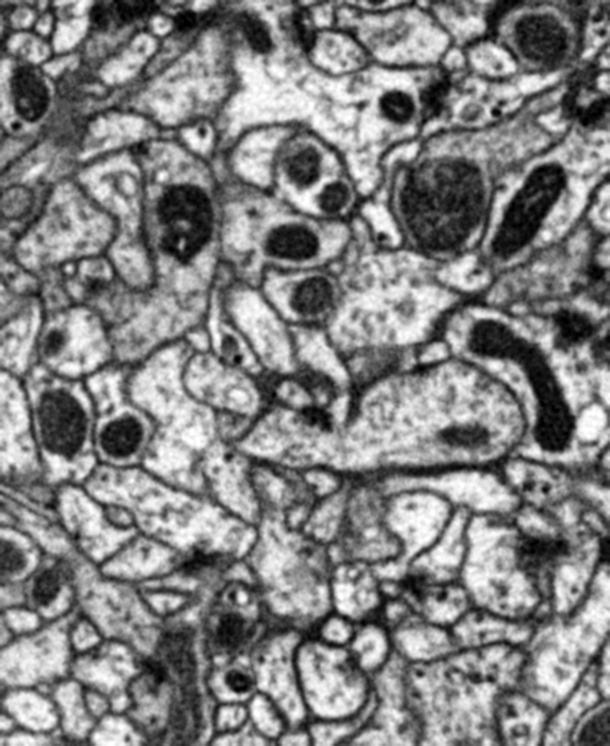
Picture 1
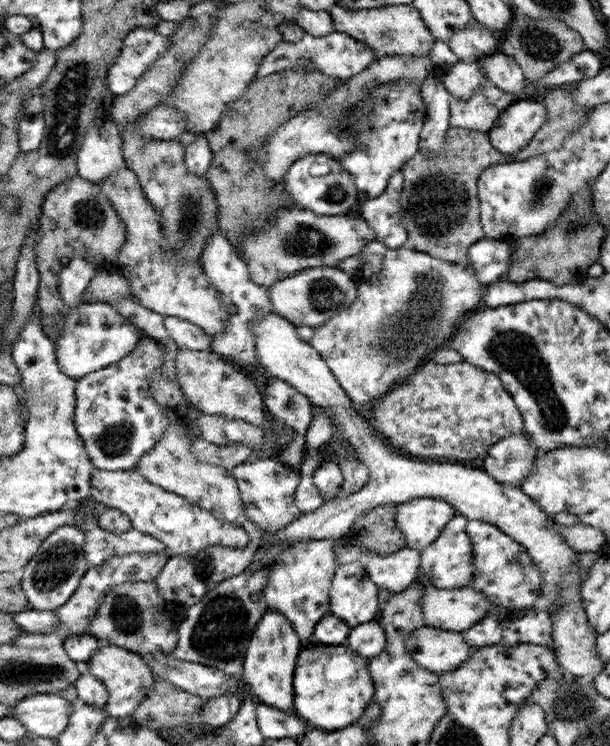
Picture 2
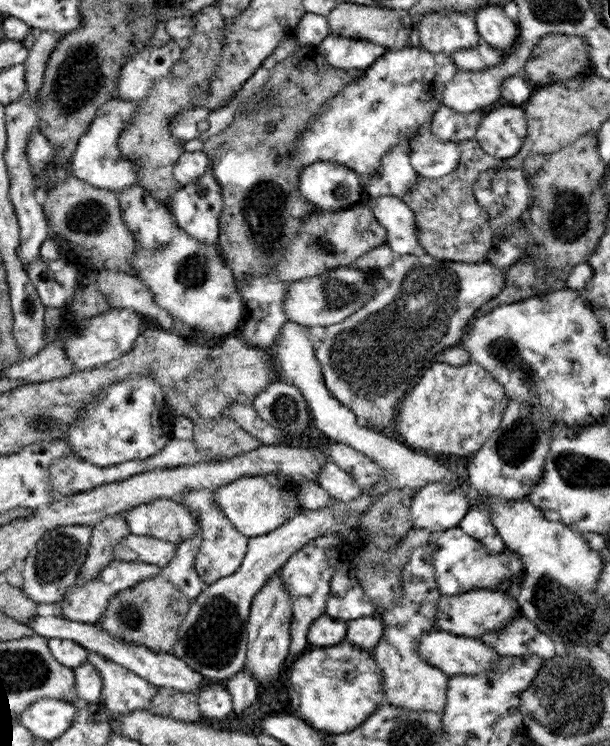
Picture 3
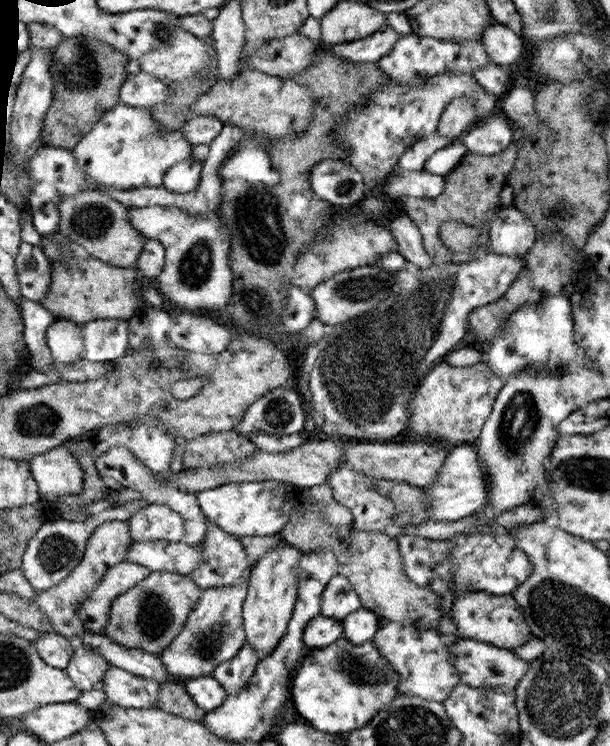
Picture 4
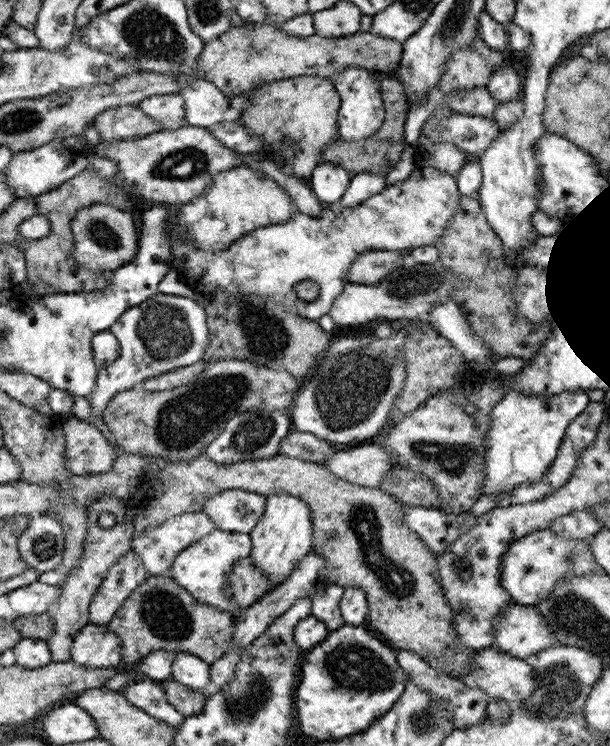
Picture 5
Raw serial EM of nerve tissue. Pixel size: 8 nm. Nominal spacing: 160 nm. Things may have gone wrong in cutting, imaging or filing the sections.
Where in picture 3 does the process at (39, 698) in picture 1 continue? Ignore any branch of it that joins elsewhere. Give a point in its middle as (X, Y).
(48, 719)

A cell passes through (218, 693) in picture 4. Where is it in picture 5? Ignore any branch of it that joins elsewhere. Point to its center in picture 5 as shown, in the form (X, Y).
(191, 670)

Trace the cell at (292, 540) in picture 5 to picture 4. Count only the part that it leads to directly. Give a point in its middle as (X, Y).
(273, 586)

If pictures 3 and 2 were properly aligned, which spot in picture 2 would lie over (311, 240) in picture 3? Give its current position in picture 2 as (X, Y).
(311, 240)

